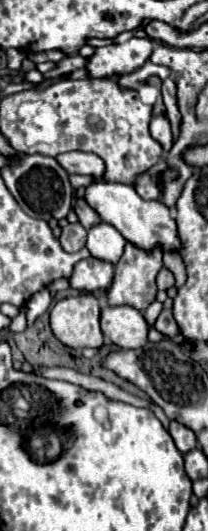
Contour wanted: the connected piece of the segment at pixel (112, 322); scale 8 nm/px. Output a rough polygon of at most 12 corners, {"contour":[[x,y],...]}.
{"contour":[[133,306],[101,308],[101,330],[119,348],[147,342]]}

